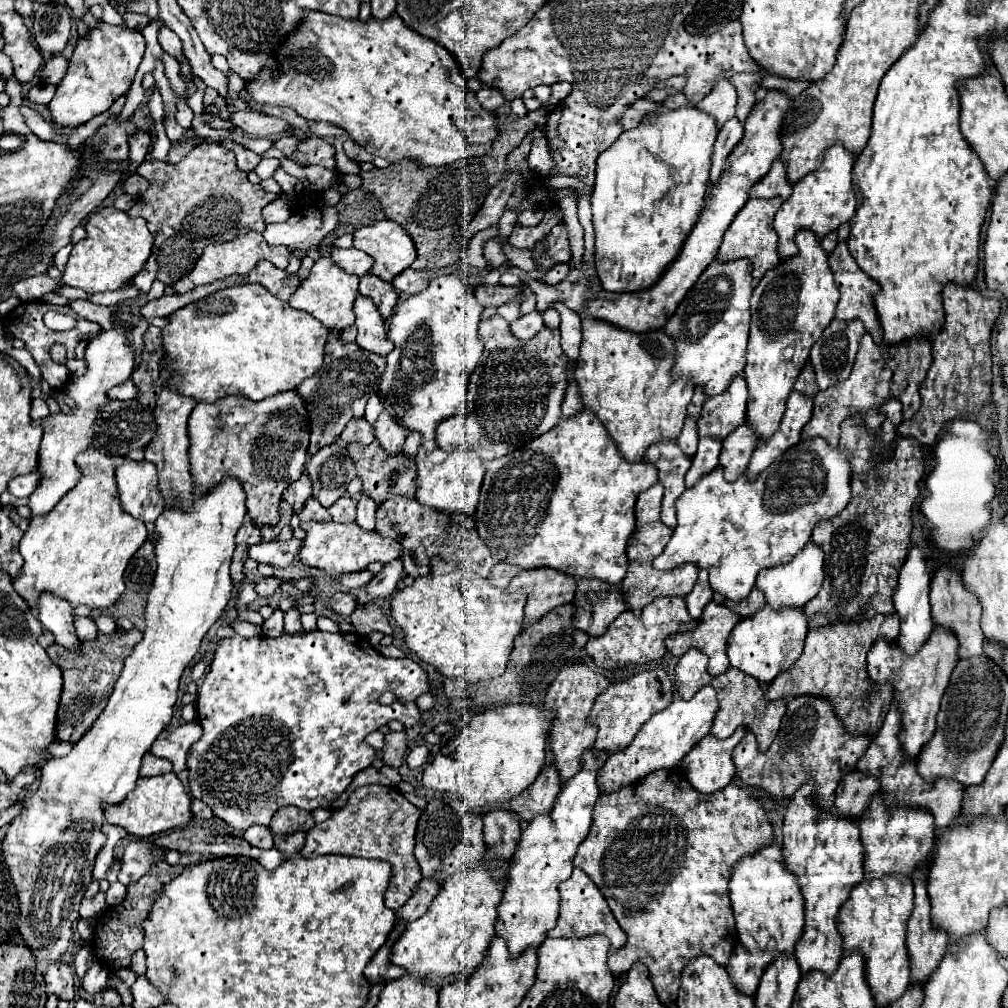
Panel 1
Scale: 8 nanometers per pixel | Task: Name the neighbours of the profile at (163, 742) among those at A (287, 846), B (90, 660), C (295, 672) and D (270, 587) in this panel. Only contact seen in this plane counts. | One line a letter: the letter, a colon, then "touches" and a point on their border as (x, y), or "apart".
A: apart
B: apart
C: touches (194, 743)
D: apart

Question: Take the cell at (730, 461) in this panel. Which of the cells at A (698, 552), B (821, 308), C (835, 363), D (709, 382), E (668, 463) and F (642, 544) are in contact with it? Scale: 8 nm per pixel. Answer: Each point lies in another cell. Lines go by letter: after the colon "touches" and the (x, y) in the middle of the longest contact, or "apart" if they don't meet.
A: touches (724, 474)
B: touches (753, 431)
C: apart
D: apart
E: apart
F: apart

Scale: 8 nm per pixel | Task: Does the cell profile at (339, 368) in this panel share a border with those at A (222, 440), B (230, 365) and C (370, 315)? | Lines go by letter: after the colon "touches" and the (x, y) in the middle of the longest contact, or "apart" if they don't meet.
A: touches (309, 419)
B: touches (319, 366)
C: touches (369, 350)

